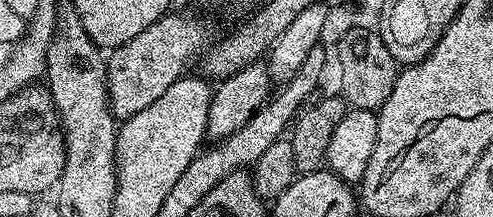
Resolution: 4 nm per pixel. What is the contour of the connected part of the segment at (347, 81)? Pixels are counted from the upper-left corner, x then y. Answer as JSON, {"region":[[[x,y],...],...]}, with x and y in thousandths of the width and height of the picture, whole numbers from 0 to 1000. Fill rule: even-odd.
{"region":[[[720,115],[677,212],[692,433],[708,488],[763,512],[771,502],[801,396],[811,309],[761,129]]]}

